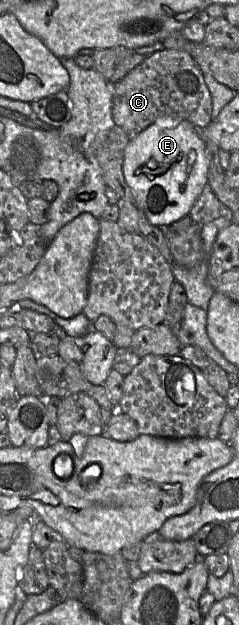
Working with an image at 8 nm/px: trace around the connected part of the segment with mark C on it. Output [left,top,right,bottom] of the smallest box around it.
[112,49,212,140]

